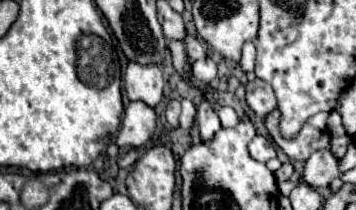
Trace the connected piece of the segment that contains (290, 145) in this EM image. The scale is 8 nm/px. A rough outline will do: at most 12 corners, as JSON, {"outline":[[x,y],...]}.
{"outline":[[273,110],[265,126],[291,160],[307,160],[313,150],[329,148],[327,118],[309,118],[295,138],[279,132],[281,112]]}

